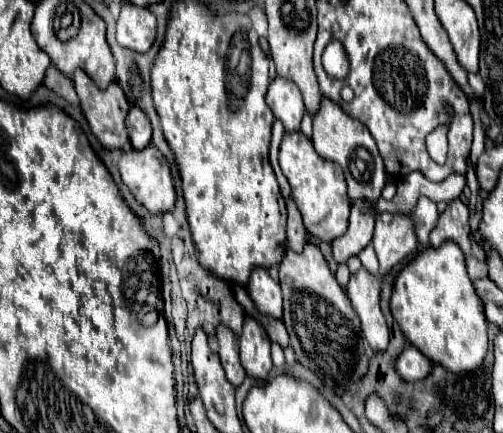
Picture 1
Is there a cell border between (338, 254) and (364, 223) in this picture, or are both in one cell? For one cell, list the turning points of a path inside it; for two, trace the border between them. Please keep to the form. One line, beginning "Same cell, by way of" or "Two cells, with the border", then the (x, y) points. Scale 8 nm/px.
Same cell, by way of (352, 243)

